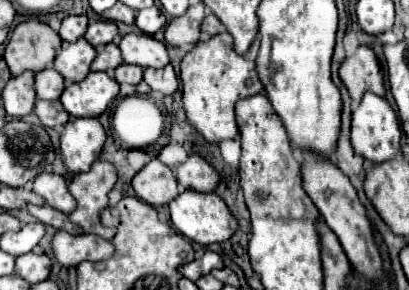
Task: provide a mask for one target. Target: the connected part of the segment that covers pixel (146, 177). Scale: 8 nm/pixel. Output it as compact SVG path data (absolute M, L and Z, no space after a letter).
M156 158L150 160L132 178L132 188L136 196L150 206L168 204L178 196L178 182L174 178L174 172L162 162L158 162Z

